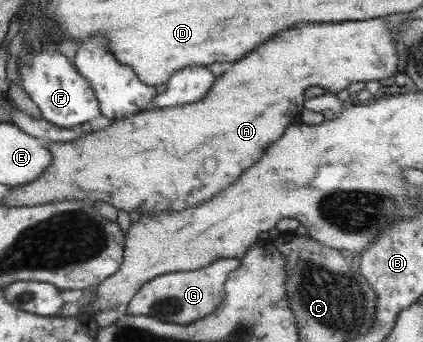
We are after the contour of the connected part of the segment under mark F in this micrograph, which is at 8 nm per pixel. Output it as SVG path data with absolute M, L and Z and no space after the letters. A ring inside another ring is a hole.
M40 48L29 53L26 50L22 64L18 64L20 84L39 108L41 118L54 126L67 129L78 124L85 127L88 120L101 115L91 86L72 66L64 55L58 52L48 55ZM29 58L32 58L32 61Z

